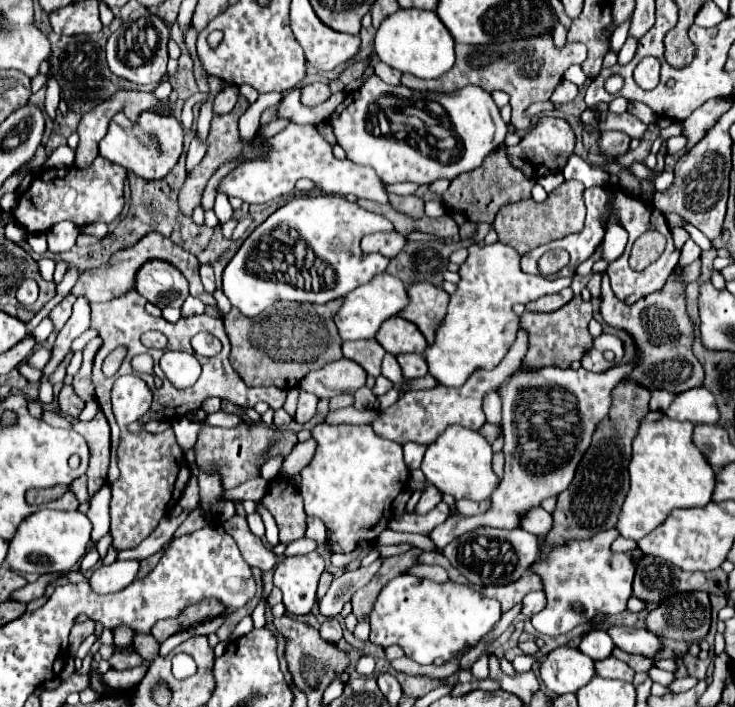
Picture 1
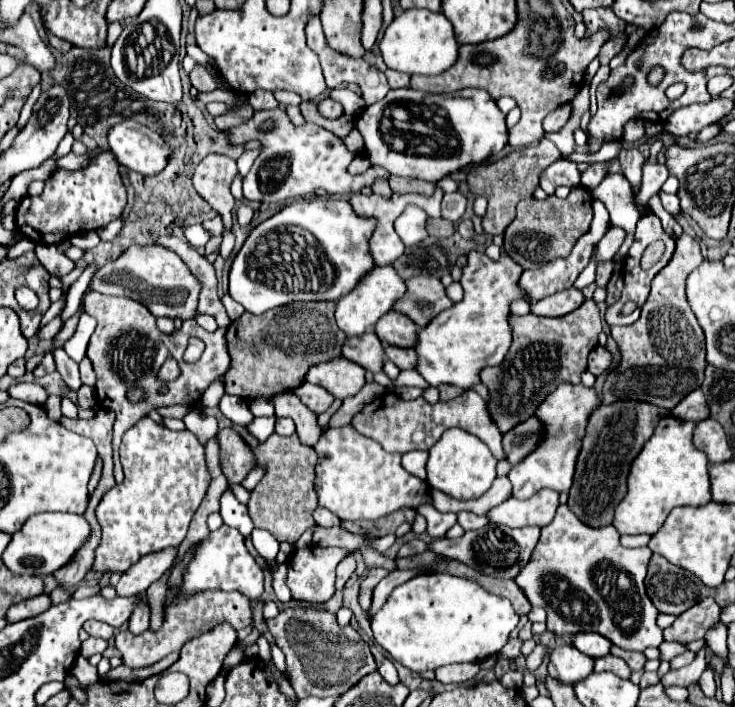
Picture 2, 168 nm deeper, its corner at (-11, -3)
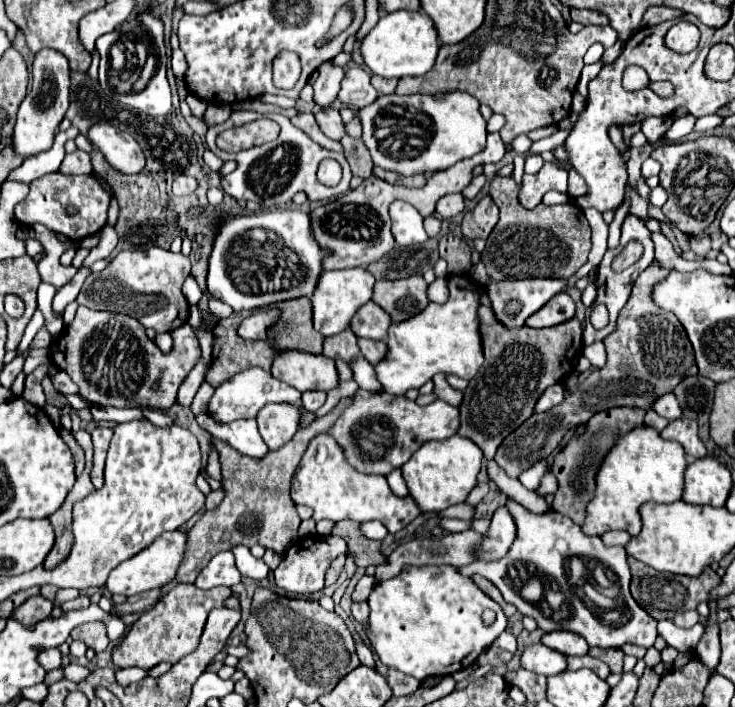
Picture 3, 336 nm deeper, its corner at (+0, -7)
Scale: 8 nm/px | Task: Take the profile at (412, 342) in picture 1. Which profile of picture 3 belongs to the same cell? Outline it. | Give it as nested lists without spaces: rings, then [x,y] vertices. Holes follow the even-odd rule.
[[[375,302],[363,304],[355,316],[351,318],[349,328],[359,336],[359,338],[373,338],[373,340],[385,340],[387,328],[391,320],[385,310],[381,310]]]

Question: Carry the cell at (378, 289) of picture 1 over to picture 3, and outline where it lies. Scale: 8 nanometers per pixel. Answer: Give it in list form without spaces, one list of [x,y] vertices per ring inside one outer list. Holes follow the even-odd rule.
[[[349,268],[349,270],[329,270],[321,272],[315,292],[311,294],[311,304],[313,304],[313,326],[317,332],[323,336],[333,336],[345,328],[349,328],[349,320],[353,312],[365,302],[371,300],[373,296],[373,284],[375,278],[365,272],[365,268]]]

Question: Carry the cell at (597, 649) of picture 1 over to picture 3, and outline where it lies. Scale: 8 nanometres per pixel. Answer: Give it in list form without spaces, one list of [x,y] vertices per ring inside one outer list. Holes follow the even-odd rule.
[[[553,630],[541,636],[541,642],[557,652],[563,652],[565,656],[583,656],[589,650],[589,644],[575,632],[567,630]]]

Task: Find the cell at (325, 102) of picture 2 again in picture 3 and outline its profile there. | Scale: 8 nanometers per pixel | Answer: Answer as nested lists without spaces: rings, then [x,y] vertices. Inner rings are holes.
[[[325,108],[325,110],[319,110],[315,114],[317,118],[317,124],[321,128],[321,132],[331,138],[331,140],[341,140],[345,136],[345,124],[341,120],[341,114],[339,110],[335,108]]]

